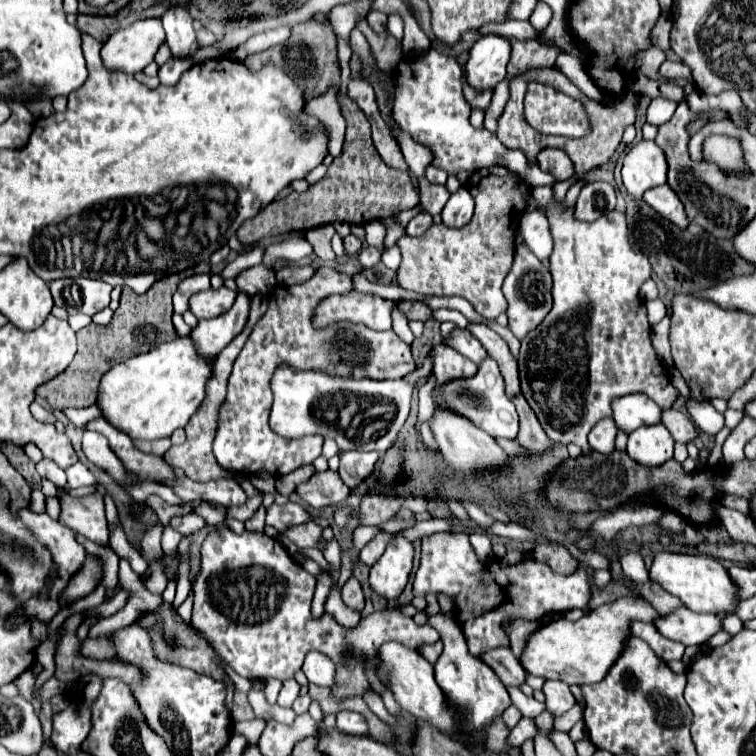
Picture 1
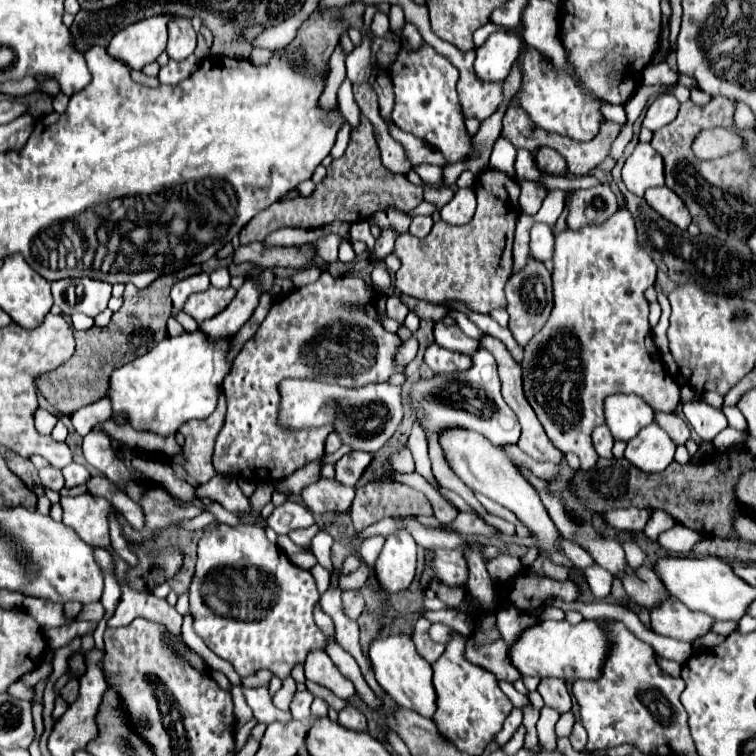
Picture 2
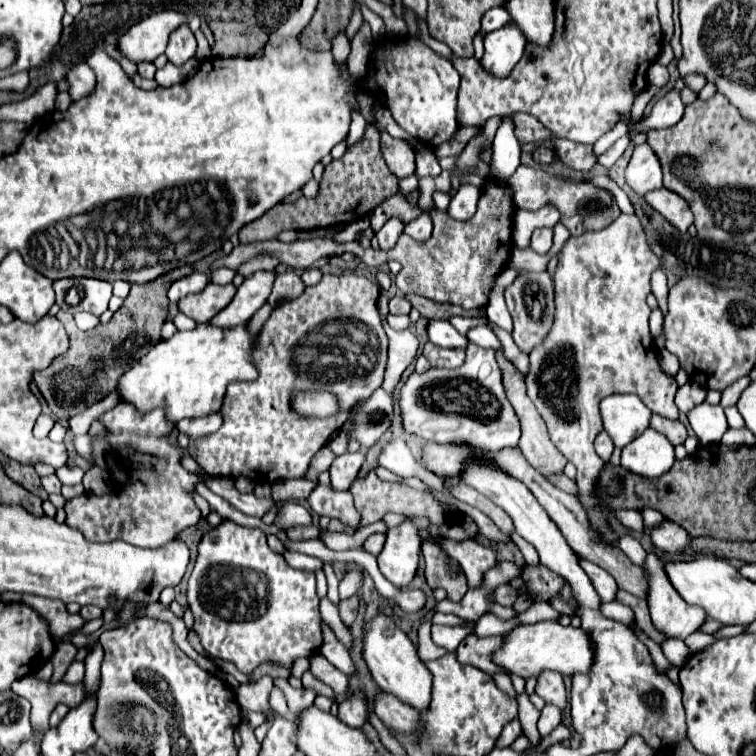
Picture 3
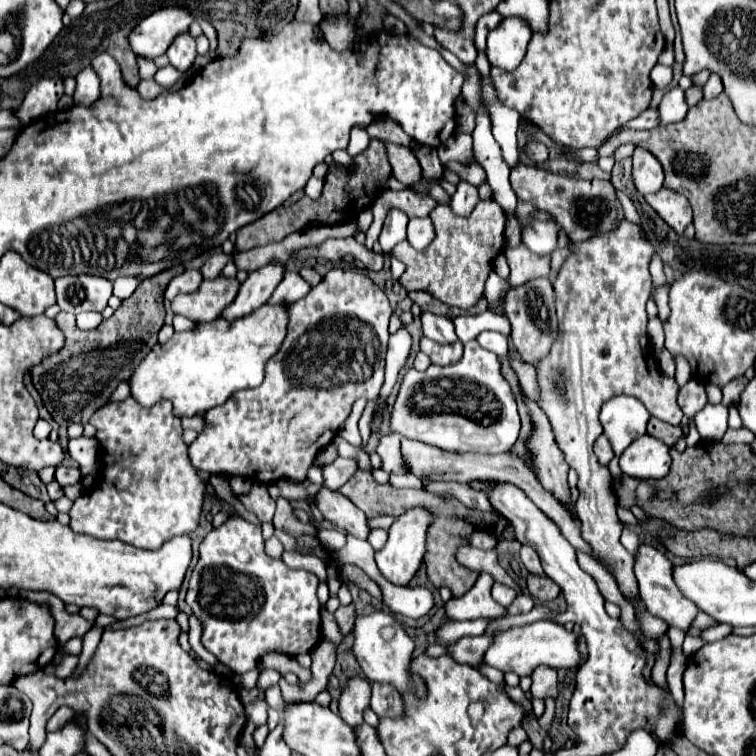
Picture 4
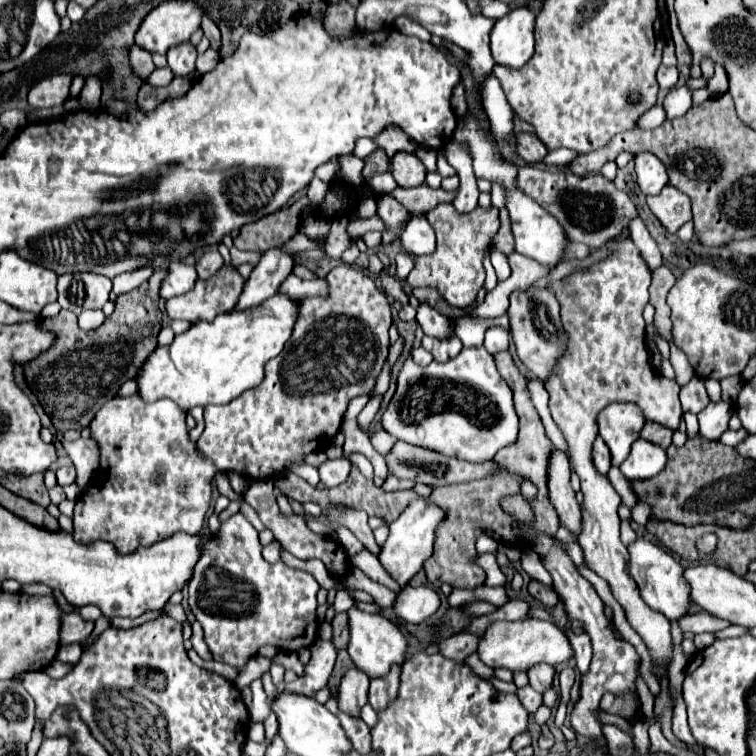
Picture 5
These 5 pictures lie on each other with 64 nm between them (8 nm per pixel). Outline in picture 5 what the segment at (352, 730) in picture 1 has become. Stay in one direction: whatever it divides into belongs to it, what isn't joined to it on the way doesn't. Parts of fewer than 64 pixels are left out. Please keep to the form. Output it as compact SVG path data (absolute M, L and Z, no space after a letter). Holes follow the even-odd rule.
M348 670L338 686L338 708L352 716L360 718L360 708L368 702L368 676L360 670Z

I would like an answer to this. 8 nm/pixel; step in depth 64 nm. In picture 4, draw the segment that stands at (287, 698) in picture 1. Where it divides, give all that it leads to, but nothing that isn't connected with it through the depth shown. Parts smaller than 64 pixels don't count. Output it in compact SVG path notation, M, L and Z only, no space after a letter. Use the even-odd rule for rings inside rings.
M270 686L270 688L266 690L266 702L268 702L270 708L276 708L276 710L280 710L280 712L286 710L286 704L284 704L284 700L282 700L282 692L280 692L278 686Z

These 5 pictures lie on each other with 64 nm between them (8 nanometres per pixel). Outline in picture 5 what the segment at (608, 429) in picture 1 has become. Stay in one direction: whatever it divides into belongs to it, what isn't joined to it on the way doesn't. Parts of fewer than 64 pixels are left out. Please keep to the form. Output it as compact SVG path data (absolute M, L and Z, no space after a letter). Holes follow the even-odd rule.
M600 436L596 438L592 452L594 452L594 464L596 464L596 468L598 468L600 472L606 474L608 468L610 468L610 460L612 460L612 456L610 456L610 450L608 450L606 442L600 440Z

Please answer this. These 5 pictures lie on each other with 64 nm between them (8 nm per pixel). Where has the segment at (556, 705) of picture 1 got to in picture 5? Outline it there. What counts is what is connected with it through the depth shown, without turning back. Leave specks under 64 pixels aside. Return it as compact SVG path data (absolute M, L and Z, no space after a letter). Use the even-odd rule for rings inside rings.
M536 664L532 670L528 670L528 678L530 678L530 686L536 690L536 692L544 692L552 686L554 682L554 666L550 664Z

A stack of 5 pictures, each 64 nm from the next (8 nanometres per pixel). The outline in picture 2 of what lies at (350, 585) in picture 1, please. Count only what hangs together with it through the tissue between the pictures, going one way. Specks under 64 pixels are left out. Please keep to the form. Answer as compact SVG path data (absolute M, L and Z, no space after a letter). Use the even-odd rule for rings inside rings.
M346 590L346 592L342 592L342 604L344 604L344 612L350 618L358 618L360 612L364 610L364 598L362 598L360 590Z

